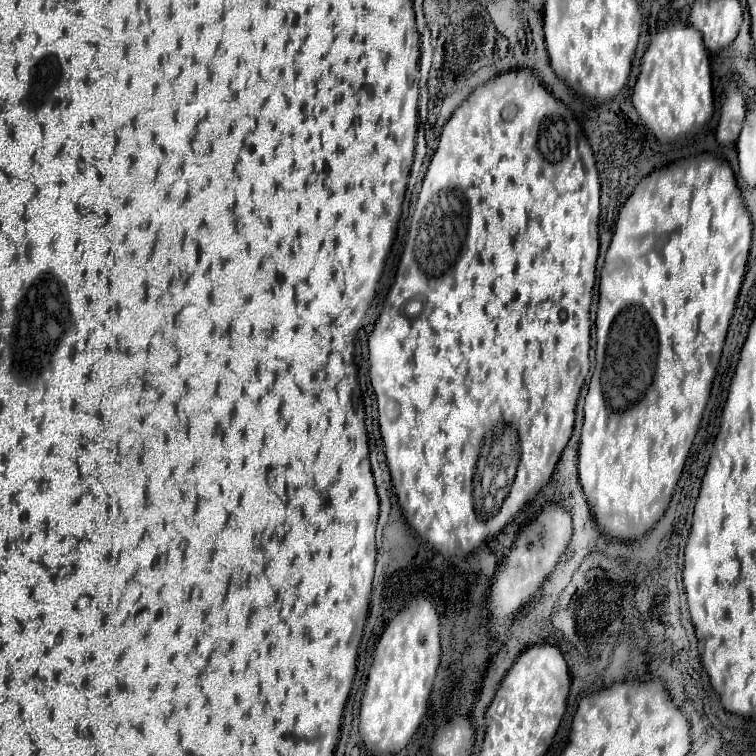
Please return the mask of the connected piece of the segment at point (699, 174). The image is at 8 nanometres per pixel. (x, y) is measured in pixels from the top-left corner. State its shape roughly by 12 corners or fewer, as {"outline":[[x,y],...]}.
{"outline":[[724,158],[646,176],[600,274],[578,472],[664,516],[746,274]]}

